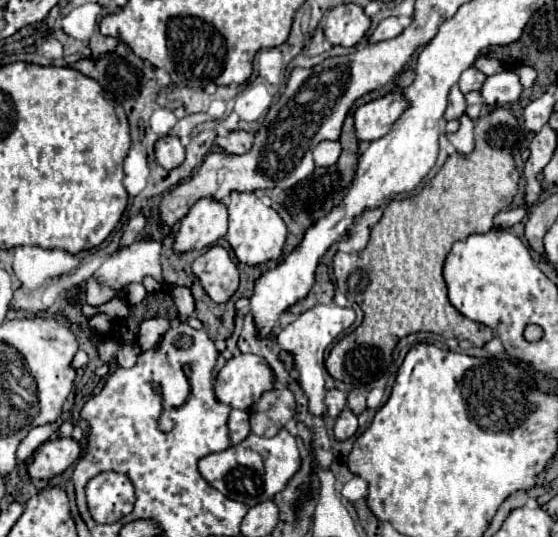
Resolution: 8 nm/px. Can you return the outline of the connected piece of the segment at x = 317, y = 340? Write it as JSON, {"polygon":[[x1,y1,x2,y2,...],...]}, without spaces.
{"polygon":[[316,304,314,308,300,314,292,324,282,328,280,334,276,336,276,344,280,346,280,350,288,350,294,354,298,384,304,390,304,394,308,396,310,412,316,416,322,416,326,410,326,406,324,406,324,350,332,344,332,340,338,334,344,332,342,322,346,318,354,320,356,318,354,310,346,310,346,308,336,306,336,304]]}

